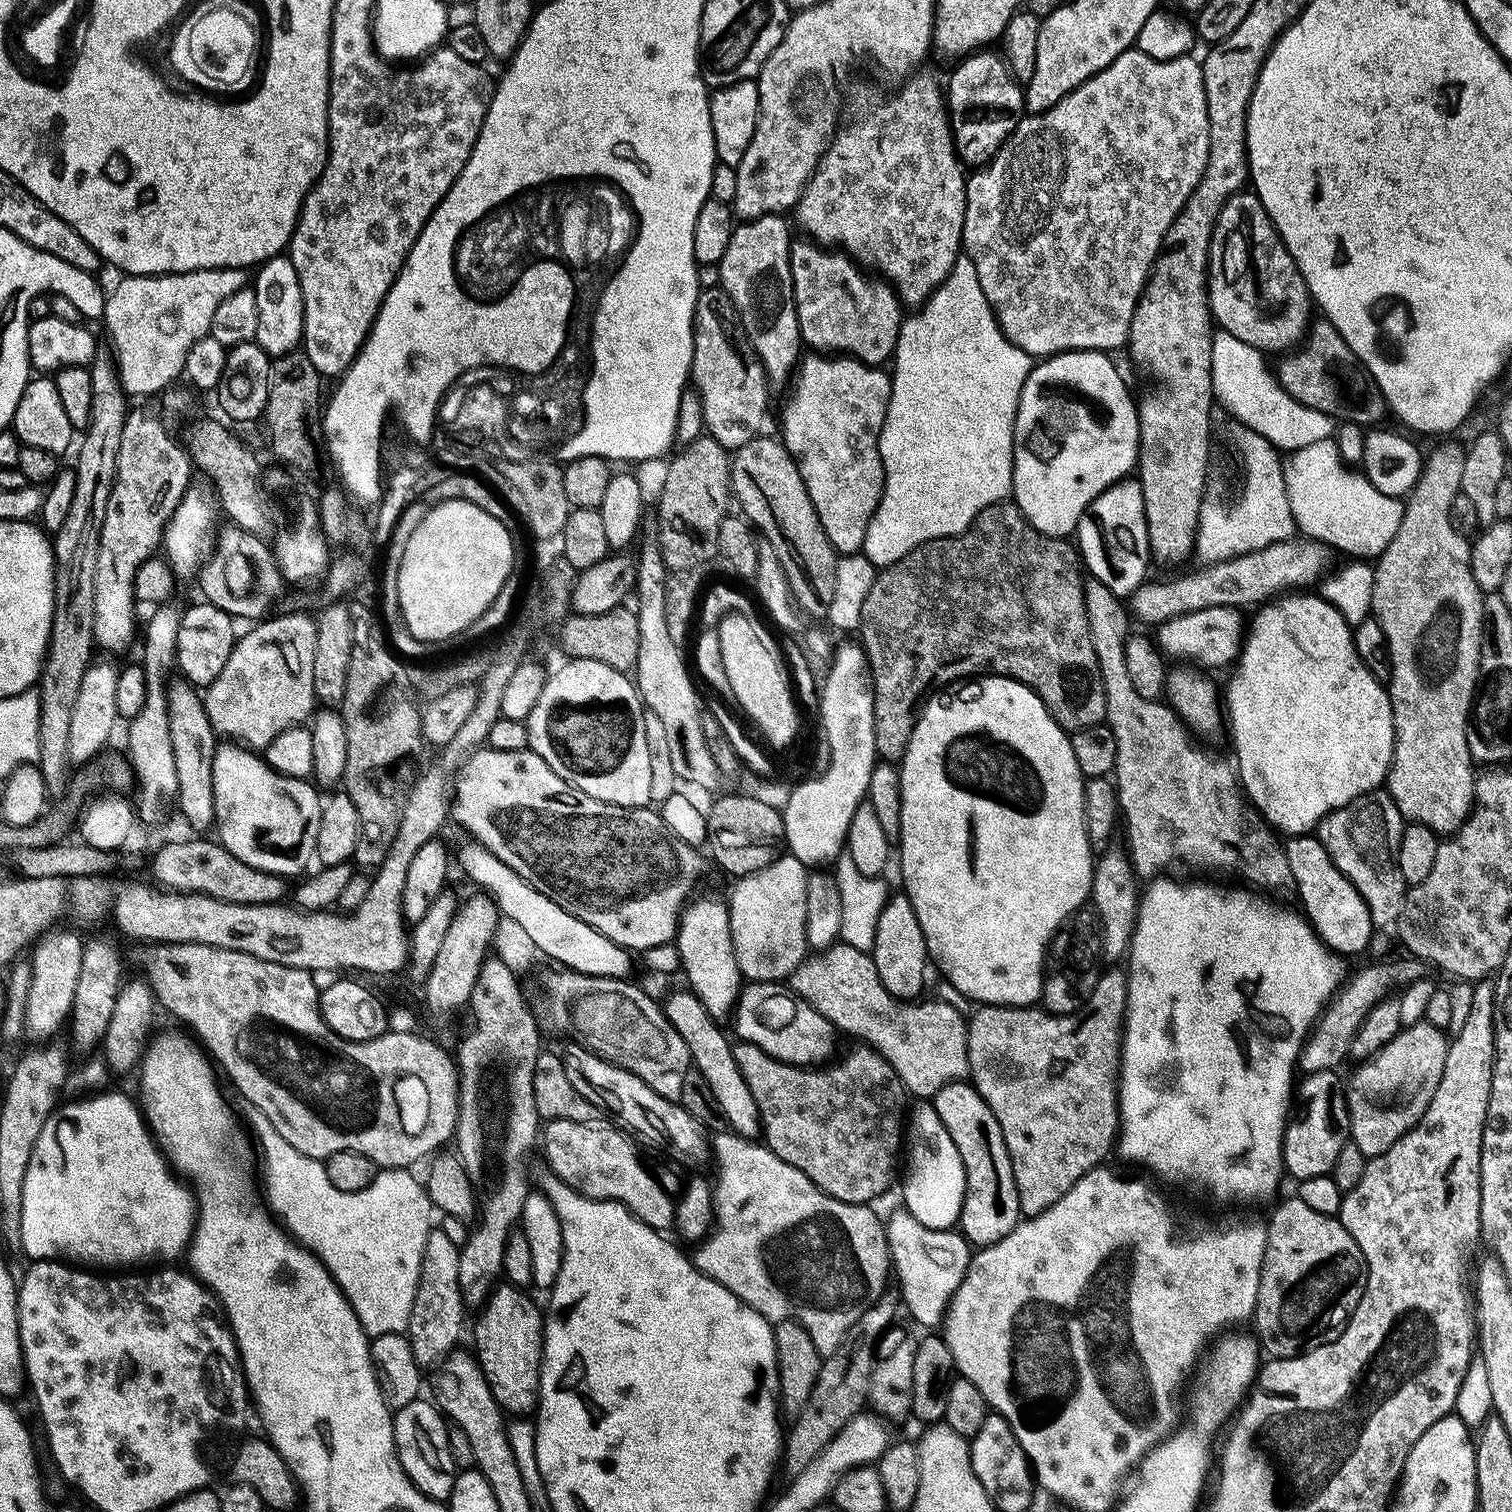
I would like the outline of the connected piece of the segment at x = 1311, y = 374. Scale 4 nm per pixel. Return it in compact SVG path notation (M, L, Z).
M1327 318L1317 319L1304 343L1287 353L1281 360L1284 360L1280 368L1278 367L1278 379L1281 386L1286 390L1286 394L1290 394L1290 398L1302 402L1307 408L1322 410L1322 414L1331 416L1337 422L1345 420L1348 424L1361 424L1364 430L1383 425L1380 423L1386 418L1389 419L1390 409L1382 390L1376 385L1363 362L1356 357L1354 350L1346 346L1346 338L1338 334L1336 327Z

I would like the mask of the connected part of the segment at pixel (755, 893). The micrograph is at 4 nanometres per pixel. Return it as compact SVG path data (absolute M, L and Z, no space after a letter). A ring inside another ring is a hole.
M791 854L775 860L766 870L743 877L732 892L732 937L738 958L740 975L753 984L779 984L791 981L792 976L809 959L808 946L808 877L809 869Z

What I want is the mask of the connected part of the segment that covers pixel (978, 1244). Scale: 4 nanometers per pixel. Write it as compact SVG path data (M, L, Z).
M978 1106L974 1116L968 1116L964 1110L938 1110L938 1118L942 1126L946 1126L950 1138L954 1138L954 1146L958 1146L958 1154L962 1154L966 1170L966 1198L959 1223L962 1235L977 1249L994 1246L1009 1236L1022 1220L1018 1182L1014 1182L1014 1166L1010 1162L1010 1150L1006 1150L1006 1138L1002 1138L1002 1126L998 1126L998 1118L994 1118L994 1110L990 1110L990 1106Z

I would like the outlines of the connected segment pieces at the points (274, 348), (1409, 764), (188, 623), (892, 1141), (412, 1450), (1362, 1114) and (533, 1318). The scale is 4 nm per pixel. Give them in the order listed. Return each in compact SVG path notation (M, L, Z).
M284 254L275 256L255 273L254 287L258 298L258 334L256 343L270 357L277 358L297 351L304 343L304 323L306 322L306 306L302 298L302 282L298 282L298 270L294 270L294 262Z
M1444 444L1436 448L1432 453L1427 453L1424 461L1424 473L1420 475L1420 481L1416 484L1411 496L1407 497L1404 504L1404 517L1402 526L1390 542L1390 546L1378 558L1375 565L1373 578L1373 604L1372 613L1374 620L1380 623L1380 632L1388 643L1388 660L1392 663L1392 681L1387 681L1386 691L1390 703L1392 703L1392 725L1396 728L1396 748L1392 754L1392 767L1388 769L1386 791L1398 806L1400 816L1405 821L1426 826L1437 836L1447 838L1456 833L1460 827L1468 821L1468 815L1472 813L1472 806L1476 803L1477 769L1470 754L1468 745L1468 726L1472 702L1476 698L1476 686L1480 682L1480 659L1482 658L1482 606L1485 593L1481 592L1478 582L1474 582L1472 573L1472 544L1458 529L1452 525L1452 499L1459 497L1462 492L1462 474L1466 470L1466 458L1468 457L1465 445Z
M207 602L199 603L180 617L176 663L179 675L181 672L187 683L197 690L207 690L218 674L226 670L226 662L230 662L230 654L236 649L238 631L237 621L228 612Z
M743 1042L735 1045L734 1058L738 1062L738 1070L742 1070L742 1078L746 1078L746 1086L750 1086L750 1094L754 1094L754 1102L758 1102L762 1140L775 1159L794 1166L794 1170L802 1170L802 1174L806 1174L806 1178L810 1178L810 1182L814 1182L814 1186L818 1186L818 1190L826 1193L829 1201L835 1202L837 1200L840 1206L868 1204L871 1200L876 1200L891 1190L892 1183L896 1180L896 1167L899 1164L901 1167L902 1164L900 1147L903 1144L905 1147L906 1144L906 1113L910 1108L910 1097L904 1088L902 1078L898 1078L894 1066L890 1066L890 1062L886 1062L886 1058L879 1056L873 1048L856 1046L856 1049L845 1060L837 1059L835 1061L836 1068L832 1068L833 1066L798 1068L795 1064L784 1064L782 1061L774 1059L770 1054L766 1054L766 1050L762 1050L758 1046Z
M421 1398L410 1406L399 1409L395 1413L396 1451L400 1453L400 1461L414 1486L431 1500L448 1502L452 1499L452 1491L456 1485L458 1469L450 1454L449 1421L442 1415L435 1403Z
M1431 1022L1415 1024L1412 1028L1404 1028L1399 1036L1394 1038L1370 1060L1365 1060L1352 1077L1347 1077L1346 1091L1348 1093L1348 1113L1350 1114L1351 1143L1362 1150L1369 1158L1375 1158L1389 1152L1395 1144L1410 1130L1414 1130L1422 1122L1434 1094L1438 1094L1438 1086L1442 1082L1442 1074L1446 1070L1446 1048L1442 1043L1436 1044L1440 1032Z
M501 1283L479 1313L480 1321L476 1324L474 1355L480 1362L480 1368L484 1372L484 1377L494 1398L509 1417L516 1416L512 1418L528 1418L528 1415L531 1417L540 1406L540 1371L544 1365L546 1316L542 1308L539 1308L528 1295L529 1293L525 1289L518 1288L515 1284Z

